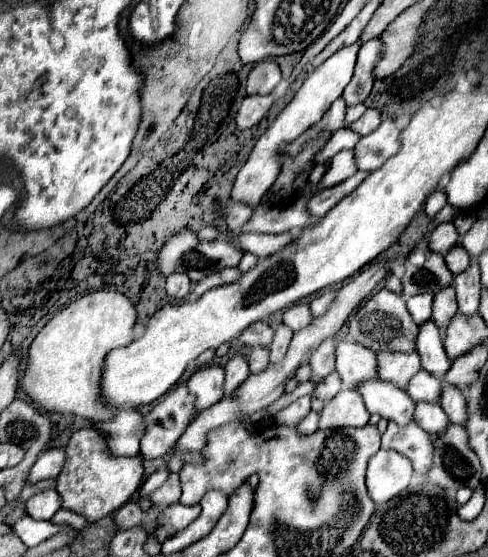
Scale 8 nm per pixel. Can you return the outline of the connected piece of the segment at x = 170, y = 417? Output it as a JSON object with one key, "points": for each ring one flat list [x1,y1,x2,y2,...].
{"points":[[185,385,175,387,145,417,147,433,141,439,141,457,157,459,169,455,169,451,175,447,175,443,191,423,191,413,191,393,187,393]]}

